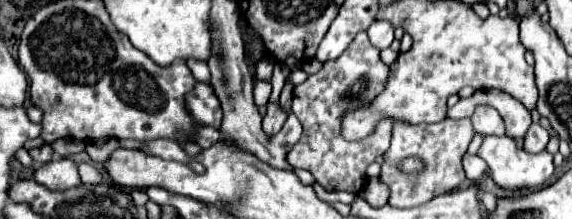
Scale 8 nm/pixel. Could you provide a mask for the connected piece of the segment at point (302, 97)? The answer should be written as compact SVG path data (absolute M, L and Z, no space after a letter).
M358 33L354 37L354 41L350 43L350 47L334 61L326 61L324 67L310 75L307 80L294 87L292 93L291 109L294 115L300 119L302 127L304 127L304 135L300 139L300 143L296 143L296 147L291 149L287 155L287 161L294 169L306 169L310 171L316 181L326 189L326 191L350 191L350 193L360 193L362 191L362 183L366 183L366 167L380 155L384 155L390 147L390 137L392 137L392 119L382 119L382 123L378 123L378 127L374 129L374 135L362 139L362 141L346 141L342 139L342 115L354 107L364 107L366 103L374 101L374 95L378 95L382 91L382 87L386 87L386 79L388 79L388 65L382 63L380 59L380 51L370 43L366 33Z

